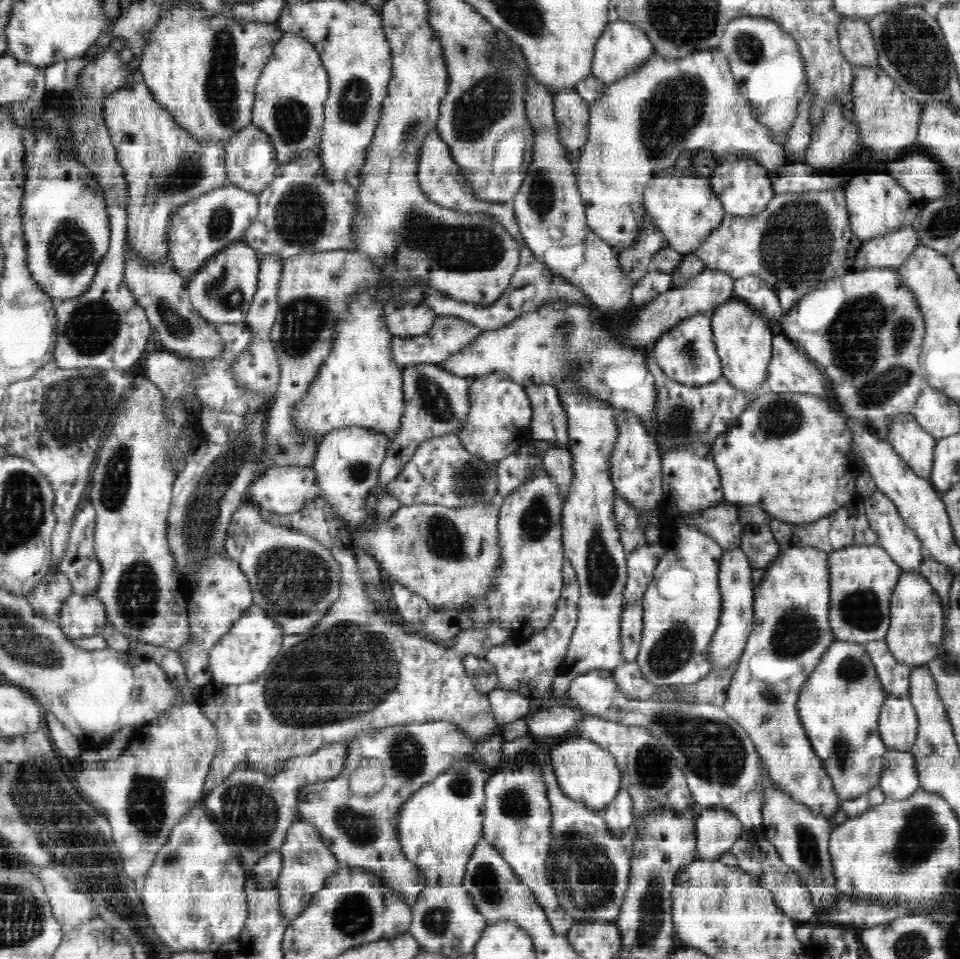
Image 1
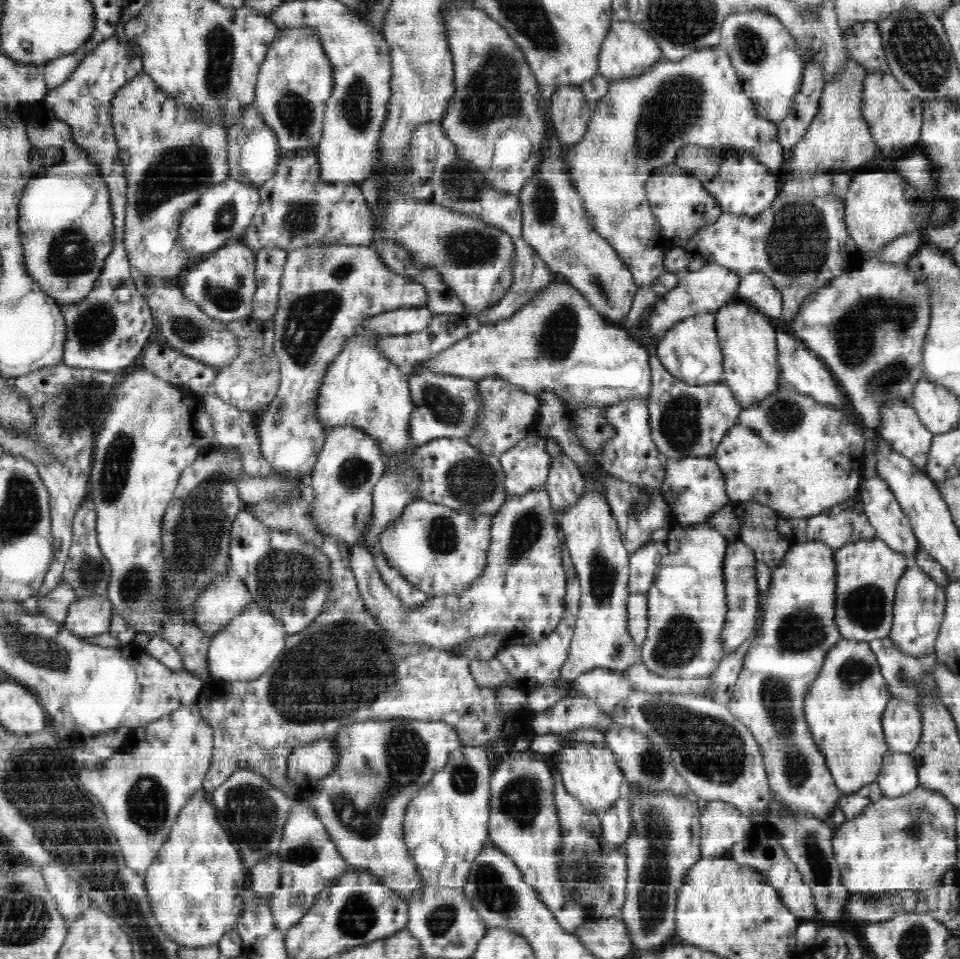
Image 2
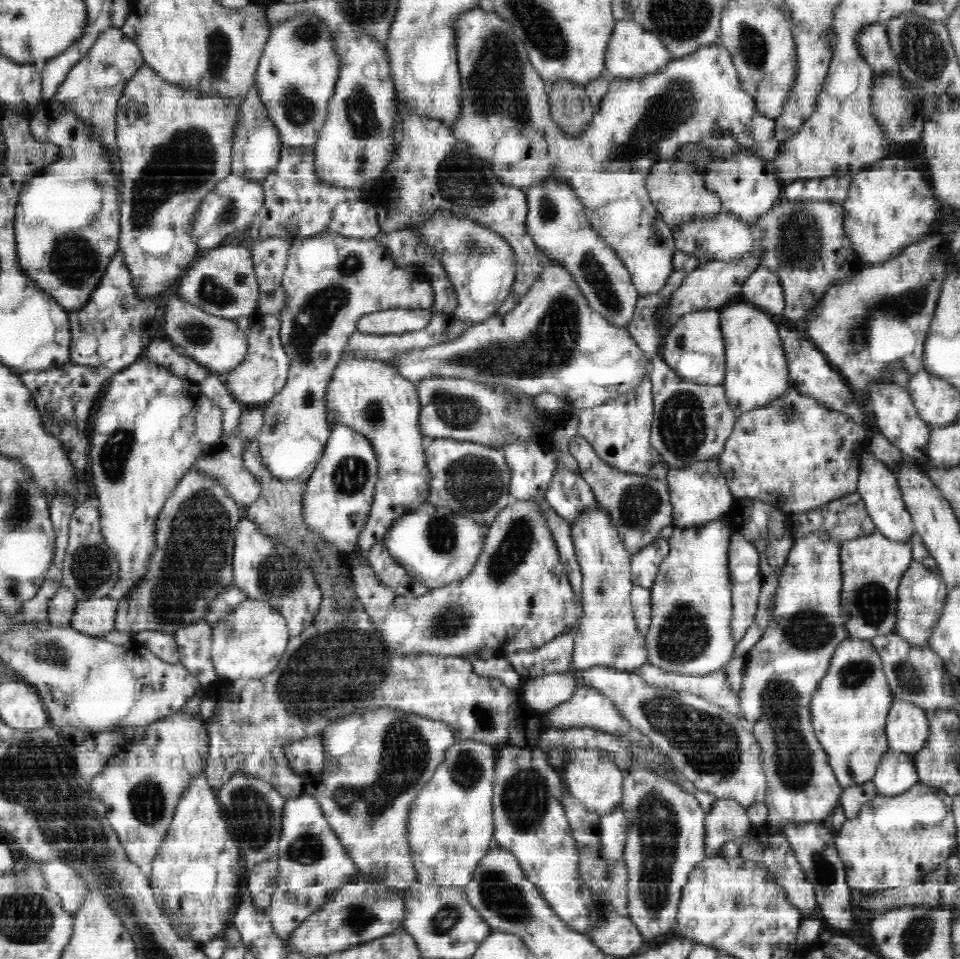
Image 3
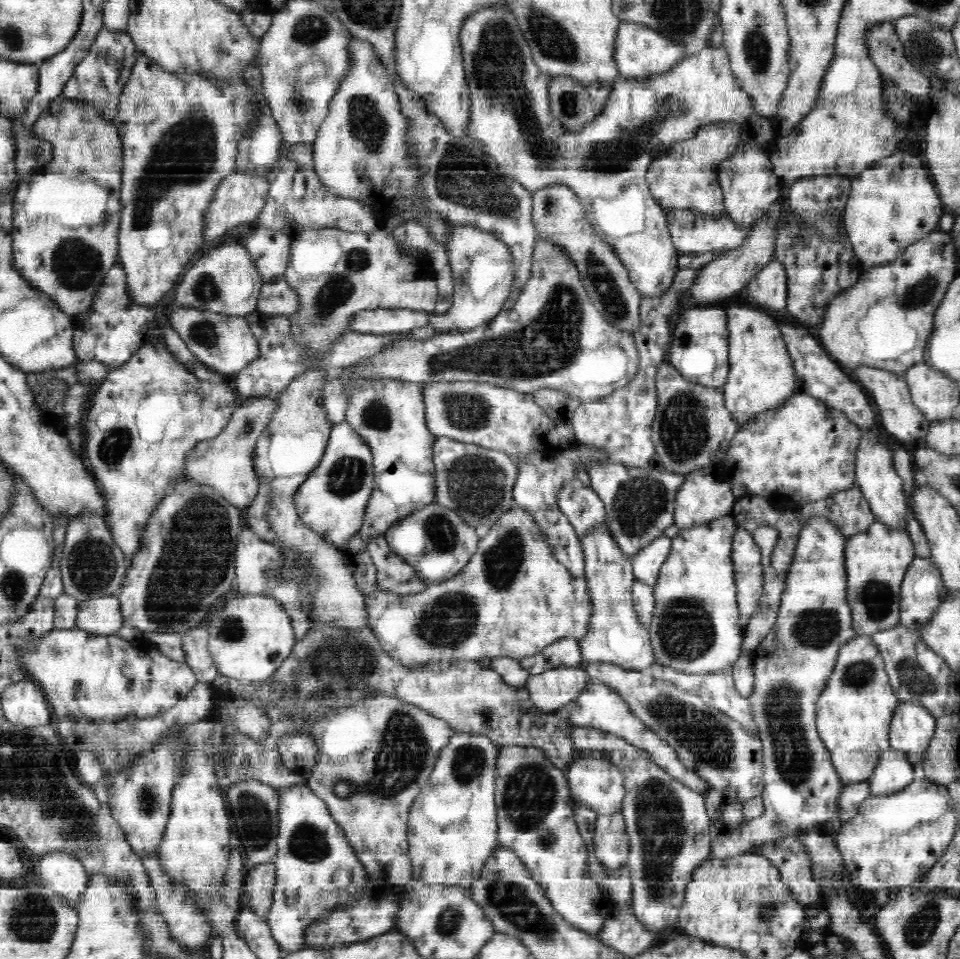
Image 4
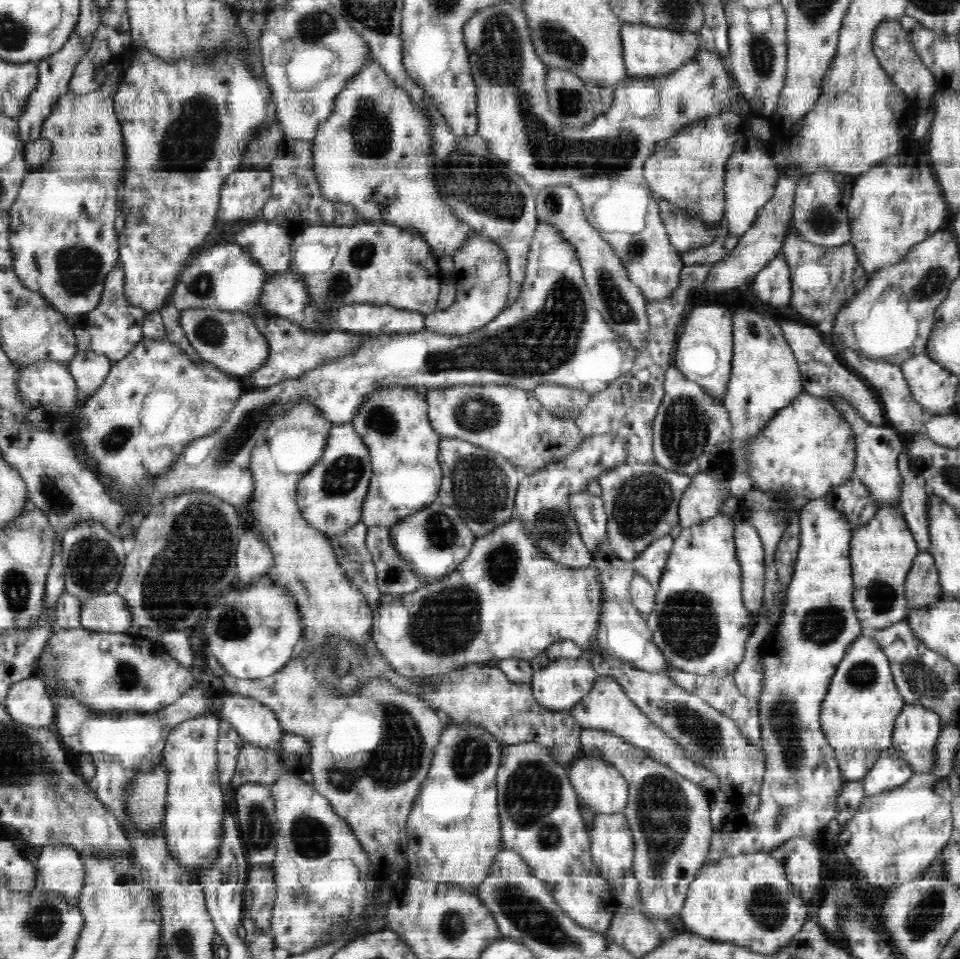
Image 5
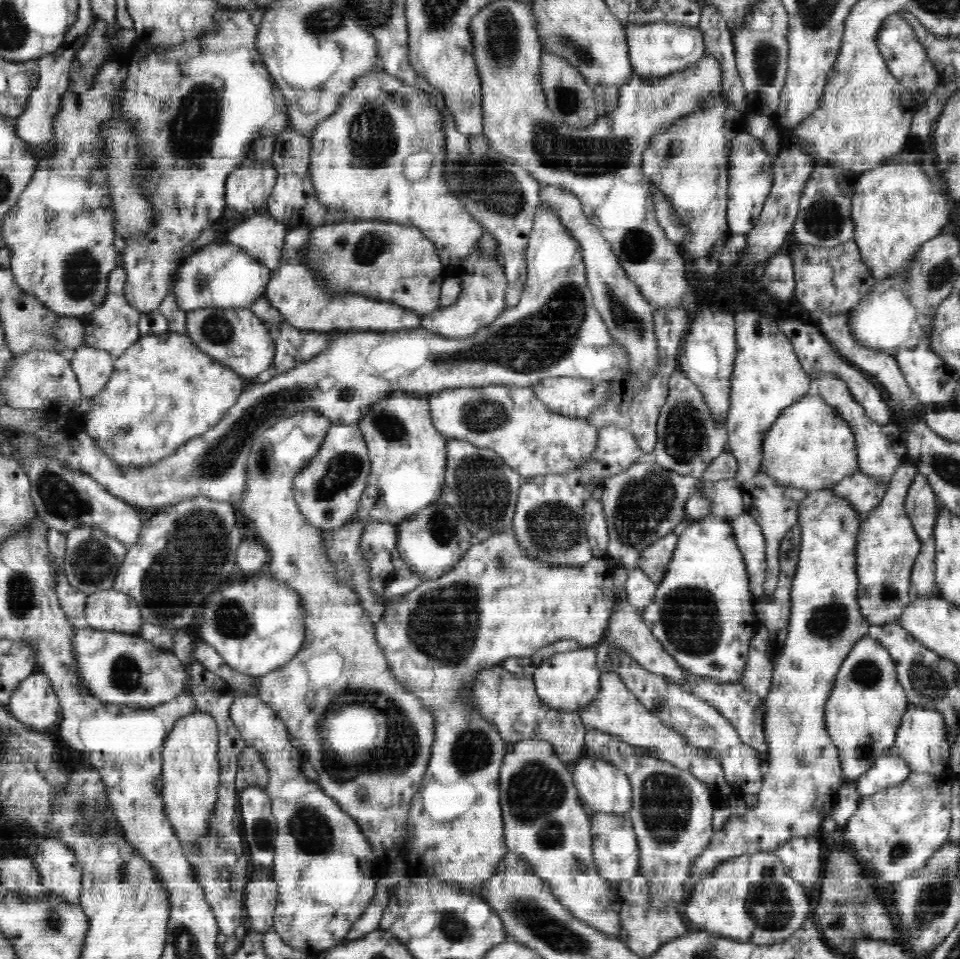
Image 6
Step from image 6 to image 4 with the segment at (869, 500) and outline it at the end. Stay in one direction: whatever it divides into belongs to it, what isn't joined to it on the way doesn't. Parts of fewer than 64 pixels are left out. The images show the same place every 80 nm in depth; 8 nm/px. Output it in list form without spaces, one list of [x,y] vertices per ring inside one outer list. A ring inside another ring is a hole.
[[[857,486],[832,493],[828,498],[810,502],[801,507],[799,513],[798,520],[803,528],[808,517],[822,513],[843,530],[846,538],[865,532],[876,520],[876,516],[870,510],[869,502]]]

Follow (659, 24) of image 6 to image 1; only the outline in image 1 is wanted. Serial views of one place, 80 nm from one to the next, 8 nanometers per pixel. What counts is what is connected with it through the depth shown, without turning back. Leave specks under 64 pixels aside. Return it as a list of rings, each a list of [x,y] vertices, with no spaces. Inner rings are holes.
[[[626,21],[609,22],[602,36],[596,41],[591,75],[608,85],[637,71],[652,56],[656,56],[656,50],[641,28]]]

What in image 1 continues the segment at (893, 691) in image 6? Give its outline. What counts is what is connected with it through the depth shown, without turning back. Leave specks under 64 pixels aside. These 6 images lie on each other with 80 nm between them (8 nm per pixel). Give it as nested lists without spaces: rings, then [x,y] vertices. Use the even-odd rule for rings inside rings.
[[[842,640],[828,647],[799,692],[799,721],[812,742],[816,756],[822,759],[824,771],[832,779],[840,803],[859,798],[875,790],[874,788],[879,788],[880,777],[884,771],[883,757],[888,750],[880,737],[879,712],[887,697],[888,694],[884,692],[883,684],[876,674],[875,665],[871,663],[871,657],[868,656],[864,643]]]

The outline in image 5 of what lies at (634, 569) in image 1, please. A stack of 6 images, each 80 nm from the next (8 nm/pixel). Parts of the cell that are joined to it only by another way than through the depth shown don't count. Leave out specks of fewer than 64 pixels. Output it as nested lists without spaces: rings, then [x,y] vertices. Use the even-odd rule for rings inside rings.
[[[670,535],[657,538],[640,554],[637,554],[632,562],[635,572],[647,578],[648,582],[655,587],[659,583],[664,567],[666,566],[673,547],[673,540]]]

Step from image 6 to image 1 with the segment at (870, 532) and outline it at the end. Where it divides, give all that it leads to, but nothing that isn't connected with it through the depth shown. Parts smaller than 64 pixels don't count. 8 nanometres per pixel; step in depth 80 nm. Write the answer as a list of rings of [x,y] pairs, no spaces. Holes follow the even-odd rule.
[[[880,544],[852,545],[829,553],[831,595],[829,624],[835,640],[865,644],[887,635],[891,596],[902,574],[900,567]]]

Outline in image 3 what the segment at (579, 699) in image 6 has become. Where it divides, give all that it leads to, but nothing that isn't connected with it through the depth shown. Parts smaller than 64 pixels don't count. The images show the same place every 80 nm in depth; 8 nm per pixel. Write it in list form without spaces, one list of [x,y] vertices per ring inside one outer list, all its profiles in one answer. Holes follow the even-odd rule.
[[[552,672],[525,680],[521,691],[535,711],[545,712],[570,700],[580,684],[580,676],[576,672]]]

